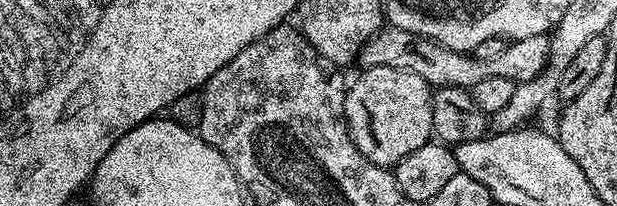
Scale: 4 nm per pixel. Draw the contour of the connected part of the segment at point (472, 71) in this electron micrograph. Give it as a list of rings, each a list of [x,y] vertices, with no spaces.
[[[385,24],[362,44],[355,62],[356,65],[359,64],[358,67],[366,70],[399,68],[399,72],[423,76],[423,80],[431,88],[454,86],[460,90],[469,90],[475,84],[479,84],[479,80],[487,80],[487,76],[504,76],[506,80],[515,83],[526,82],[535,80],[535,76],[544,72],[549,64],[549,34],[512,39],[500,56],[494,56],[492,60],[479,60],[471,52],[448,50],[437,42],[420,38],[411,32],[403,32],[403,28]]]

